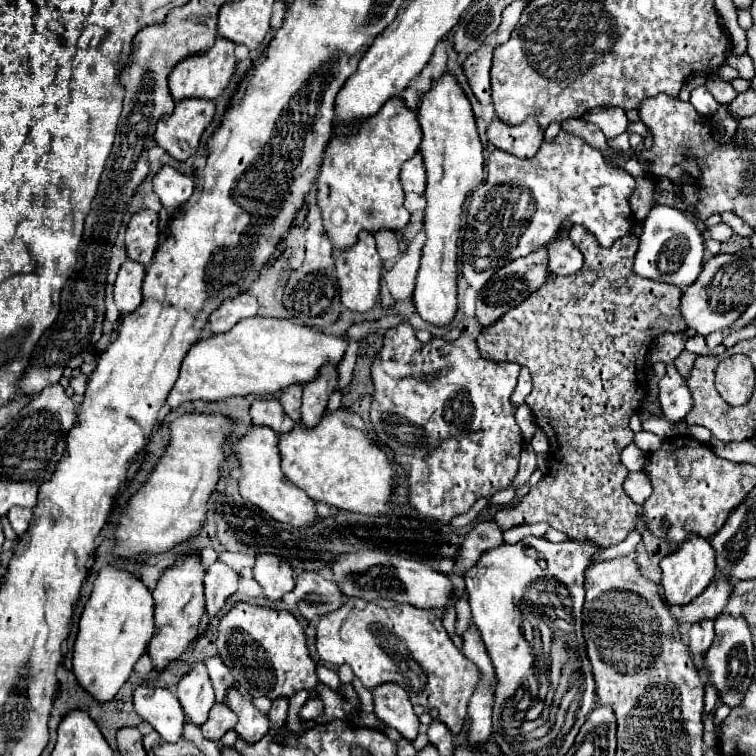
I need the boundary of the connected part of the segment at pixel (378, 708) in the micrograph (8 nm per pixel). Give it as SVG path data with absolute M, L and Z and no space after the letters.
M383 683L373 689L373 705L375 715L387 725L401 733L403 739L413 741L419 729L419 717L413 711L413 705L403 691L403 687L395 683Z

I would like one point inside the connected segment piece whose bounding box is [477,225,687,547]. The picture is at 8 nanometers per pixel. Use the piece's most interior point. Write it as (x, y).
(584, 338)

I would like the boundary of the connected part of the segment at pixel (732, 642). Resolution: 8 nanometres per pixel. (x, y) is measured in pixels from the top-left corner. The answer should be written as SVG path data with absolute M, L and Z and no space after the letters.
M721 613L715 619L715 639L711 649L705 653L705 659L697 669L705 669L709 673L709 683L715 687L719 699L727 707L737 707L743 701L743 695L747 693L747 687L753 681L755 673L755 659L753 659L753 641L749 625L743 617L731 617L727 613Z

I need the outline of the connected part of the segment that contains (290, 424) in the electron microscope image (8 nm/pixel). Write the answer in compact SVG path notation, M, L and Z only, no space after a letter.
M255 399L251 405L253 425L271 427L275 433L287 433L295 427L295 421L283 413L283 407L277 399Z

